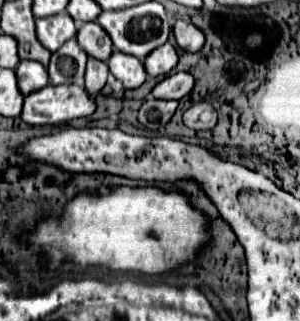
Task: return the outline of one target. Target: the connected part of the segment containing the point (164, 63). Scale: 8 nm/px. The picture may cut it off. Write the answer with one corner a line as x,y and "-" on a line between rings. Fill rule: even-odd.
166,42
162,44
162,48
156,48
154,52
150,52
150,56
146,56
144,66
150,76
166,76
176,66
176,62
178,62
176,50
170,42

